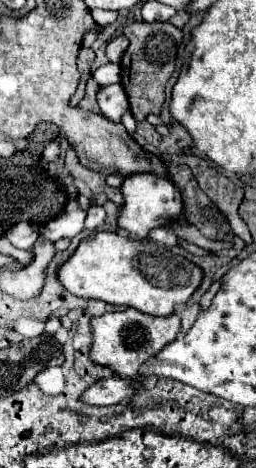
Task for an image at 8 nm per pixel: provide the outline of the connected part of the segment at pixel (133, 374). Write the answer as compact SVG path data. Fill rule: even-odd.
M126 309L126 311L114 311L104 313L100 317L90 319L92 329L92 347L90 347L90 359L102 367L112 369L120 379L126 381L138 381L140 379L140 365L152 359L162 347L166 347L170 341L176 339L180 333L180 317L150 317L146 313Z

